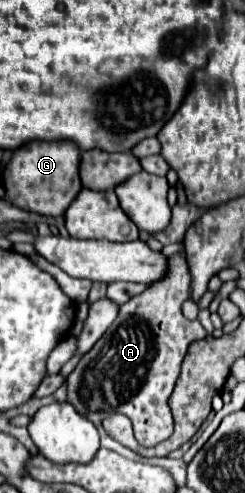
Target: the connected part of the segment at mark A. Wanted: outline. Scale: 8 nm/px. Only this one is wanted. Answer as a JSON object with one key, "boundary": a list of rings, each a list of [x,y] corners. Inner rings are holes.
{"boundary":[[[176,252],[168,258],[168,268],[164,276],[152,282],[142,294],[130,298],[120,306],[116,320],[104,332],[104,336],[86,352],[74,372],[66,378],[68,382],[68,402],[76,406],[76,410],[86,416],[96,426],[110,414],[120,412],[132,420],[134,436],[142,446],[156,446],[170,438],[172,434],[172,414],[168,408],[168,396],[174,390],[176,378],[180,374],[182,358],[188,346],[196,340],[206,338],[206,330],[198,320],[188,320],[182,314],[182,302],[188,298],[190,290],[190,274],[186,270],[184,252]]]}

